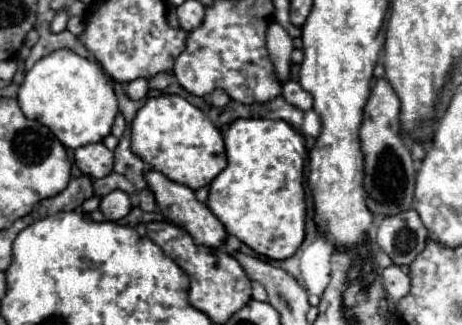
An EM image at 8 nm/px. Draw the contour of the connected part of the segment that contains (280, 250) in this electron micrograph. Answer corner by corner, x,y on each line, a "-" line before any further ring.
236,119
224,133
228,167
210,183
206,205
222,221
226,233
238,237
244,245
268,259
284,261
296,253
306,237
306,191
304,137
284,121
272,119

